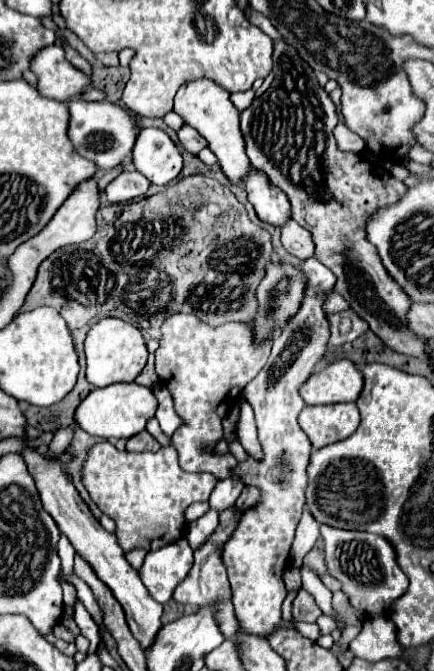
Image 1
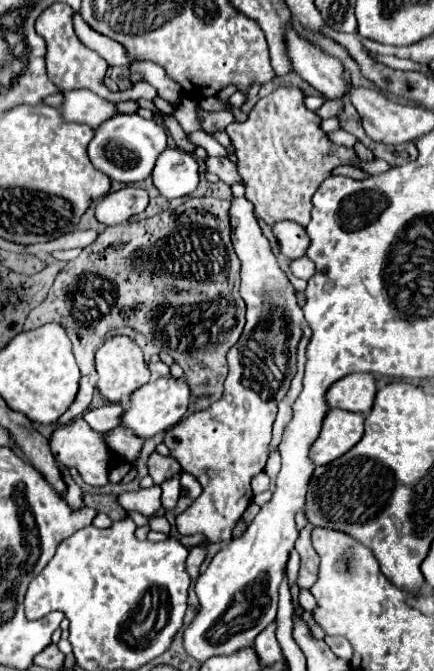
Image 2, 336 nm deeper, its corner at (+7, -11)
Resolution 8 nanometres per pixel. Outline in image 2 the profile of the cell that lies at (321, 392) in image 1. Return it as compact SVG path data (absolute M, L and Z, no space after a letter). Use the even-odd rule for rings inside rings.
M352 373L330 387L326 399L332 409L366 413L374 405L376 379L372 373Z

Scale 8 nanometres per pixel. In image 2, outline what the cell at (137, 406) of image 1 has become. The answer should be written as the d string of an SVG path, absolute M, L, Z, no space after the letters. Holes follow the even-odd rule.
M170 375L160 377L156 381L146 383L130 397L130 409L122 415L122 425L126 425L138 437L144 439L154 437L158 431L174 427L184 417L184 413L188 411L188 399L190 399L190 387L184 377L182 379L174 379Z

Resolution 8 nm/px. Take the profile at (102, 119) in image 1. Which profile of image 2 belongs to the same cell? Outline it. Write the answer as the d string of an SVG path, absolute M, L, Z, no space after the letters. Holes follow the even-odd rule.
M116 115L96 129L96 135L88 145L88 155L90 161L110 179L120 183L136 183L152 175L156 159L166 147L168 135L160 123L148 121L140 115Z

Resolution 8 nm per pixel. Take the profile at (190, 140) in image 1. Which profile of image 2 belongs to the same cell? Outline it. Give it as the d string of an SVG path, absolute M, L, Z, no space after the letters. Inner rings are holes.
M208 157L206 159L206 167L210 173L216 173L226 185L234 185L234 183L242 183L242 177L238 175L236 171L236 165L230 161L230 159L224 159L224 157Z

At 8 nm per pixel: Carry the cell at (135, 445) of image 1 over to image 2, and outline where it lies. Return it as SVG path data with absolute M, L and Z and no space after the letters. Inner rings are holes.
M152 453L152 455L150 455L148 471L150 471L150 477L154 479L154 483L158 483L158 485L160 485L162 481L174 477L176 473L182 473L180 463L178 463L178 469L176 469L176 459L172 459L172 457L162 457L160 453Z

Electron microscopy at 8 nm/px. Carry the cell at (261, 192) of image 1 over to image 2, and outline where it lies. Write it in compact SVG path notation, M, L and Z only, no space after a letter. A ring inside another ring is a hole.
M280 221L274 225L274 235L278 239L280 253L288 259L298 259L306 255L310 239L302 225L296 225L292 221Z

